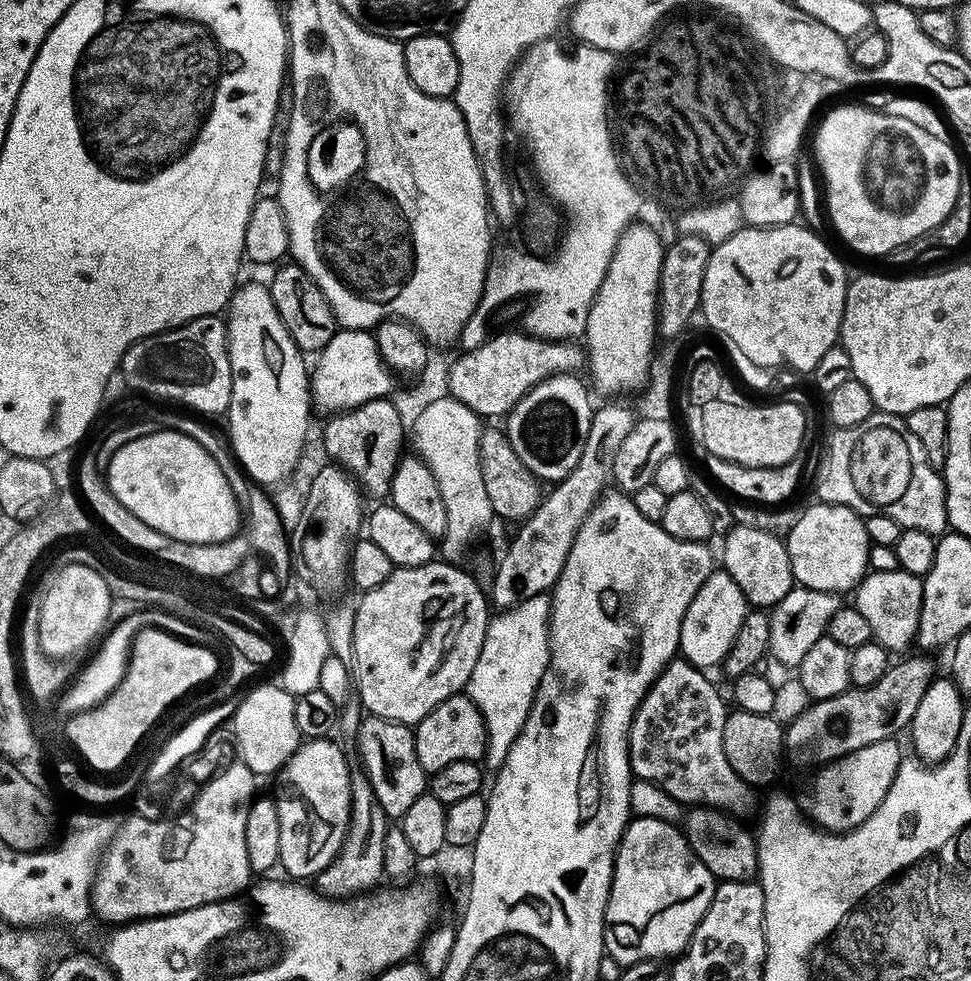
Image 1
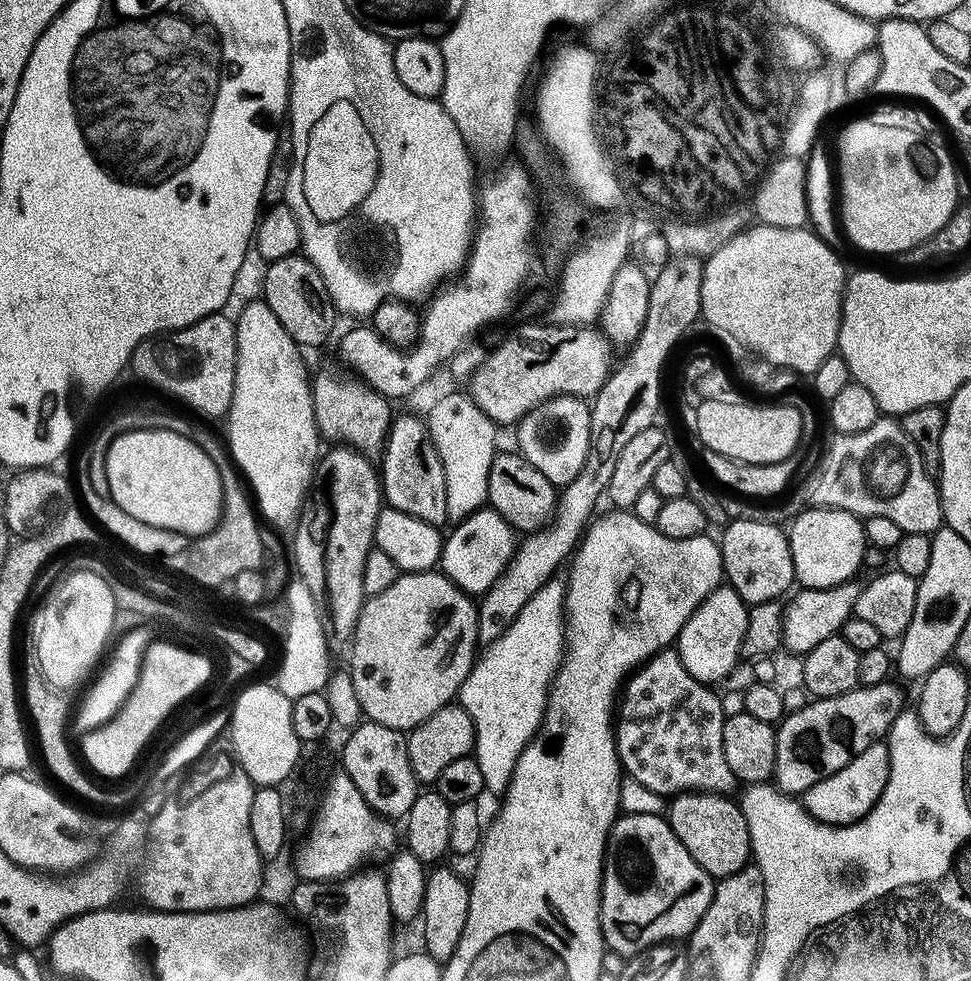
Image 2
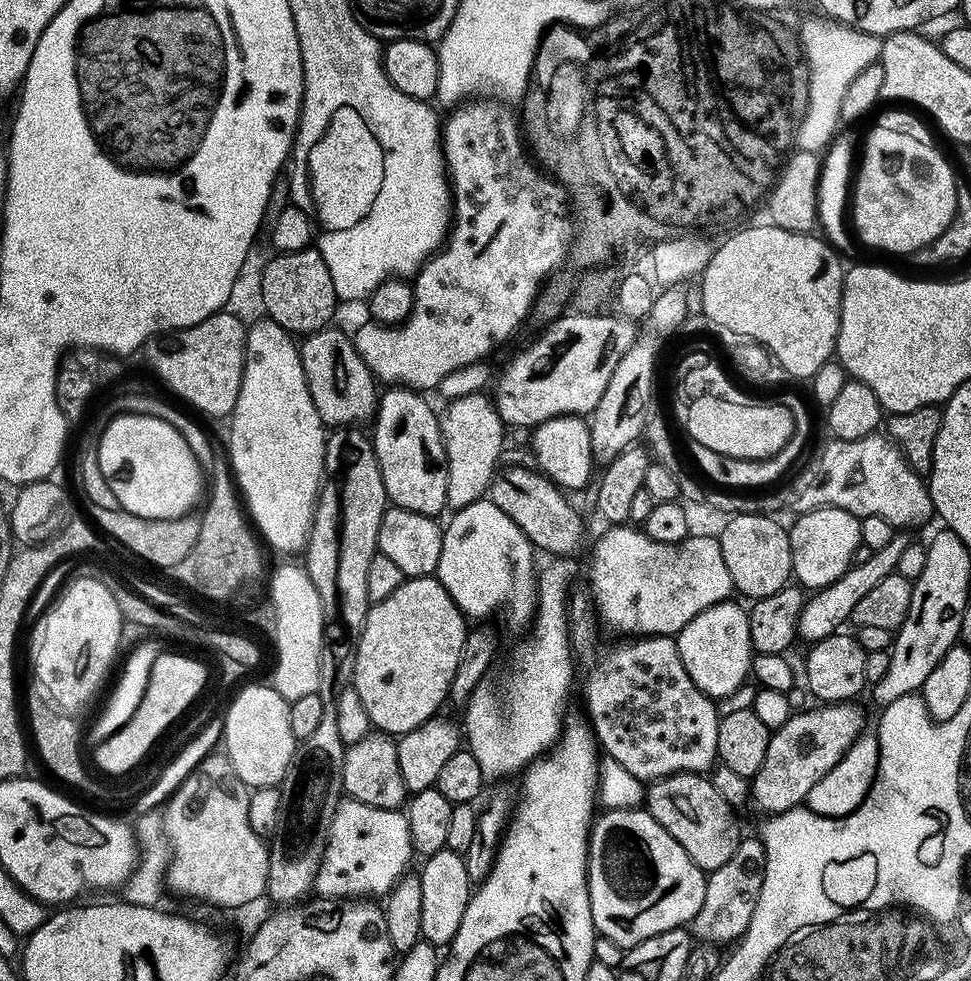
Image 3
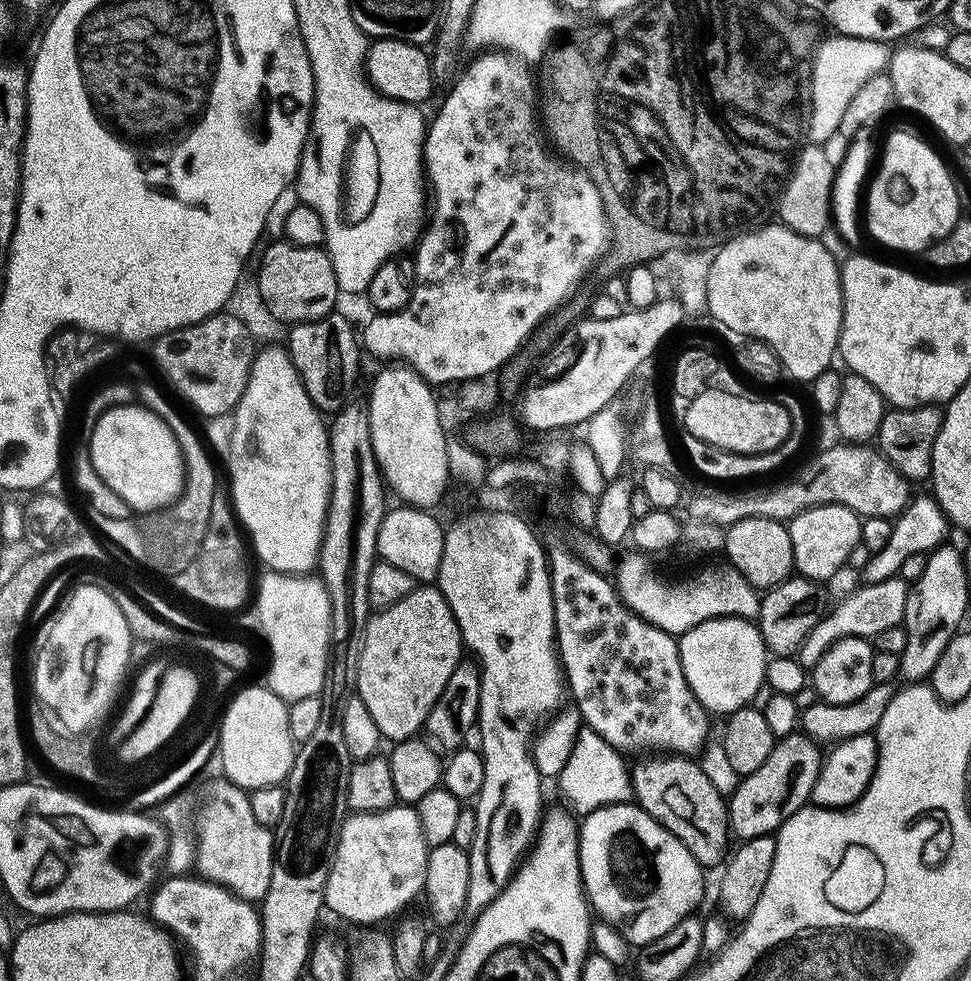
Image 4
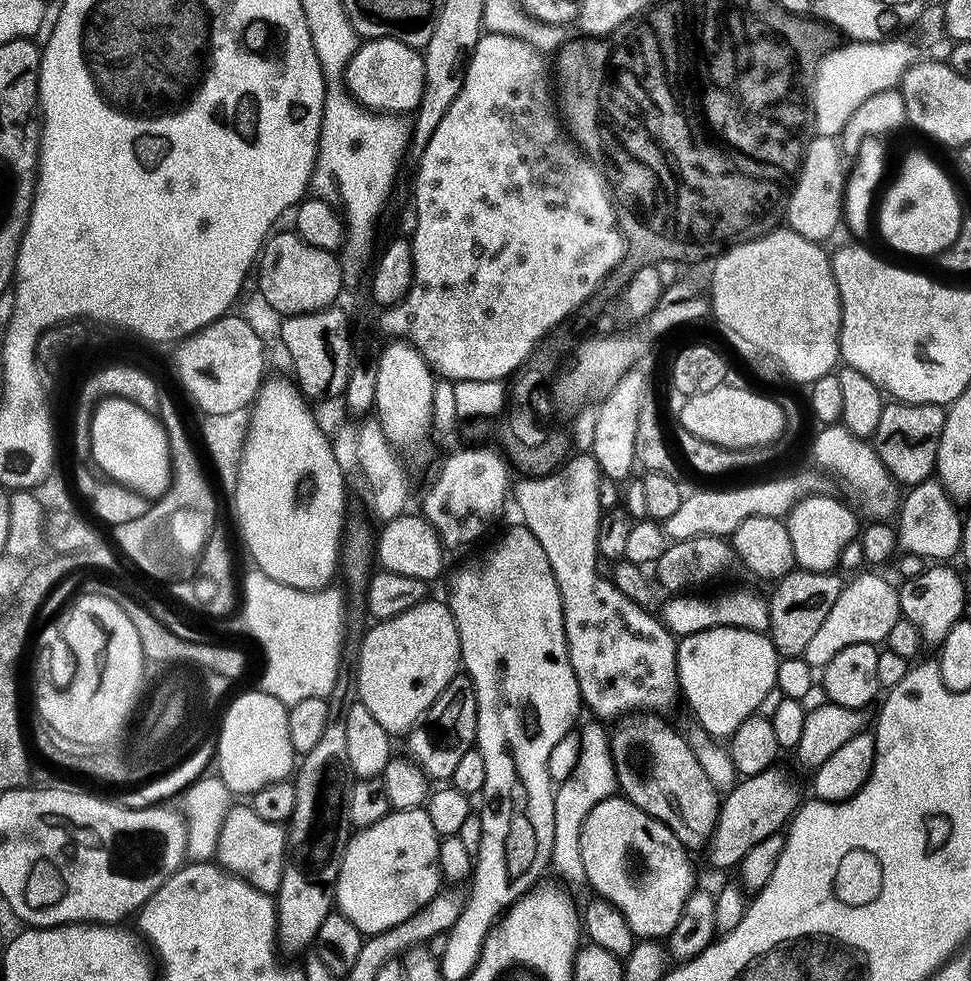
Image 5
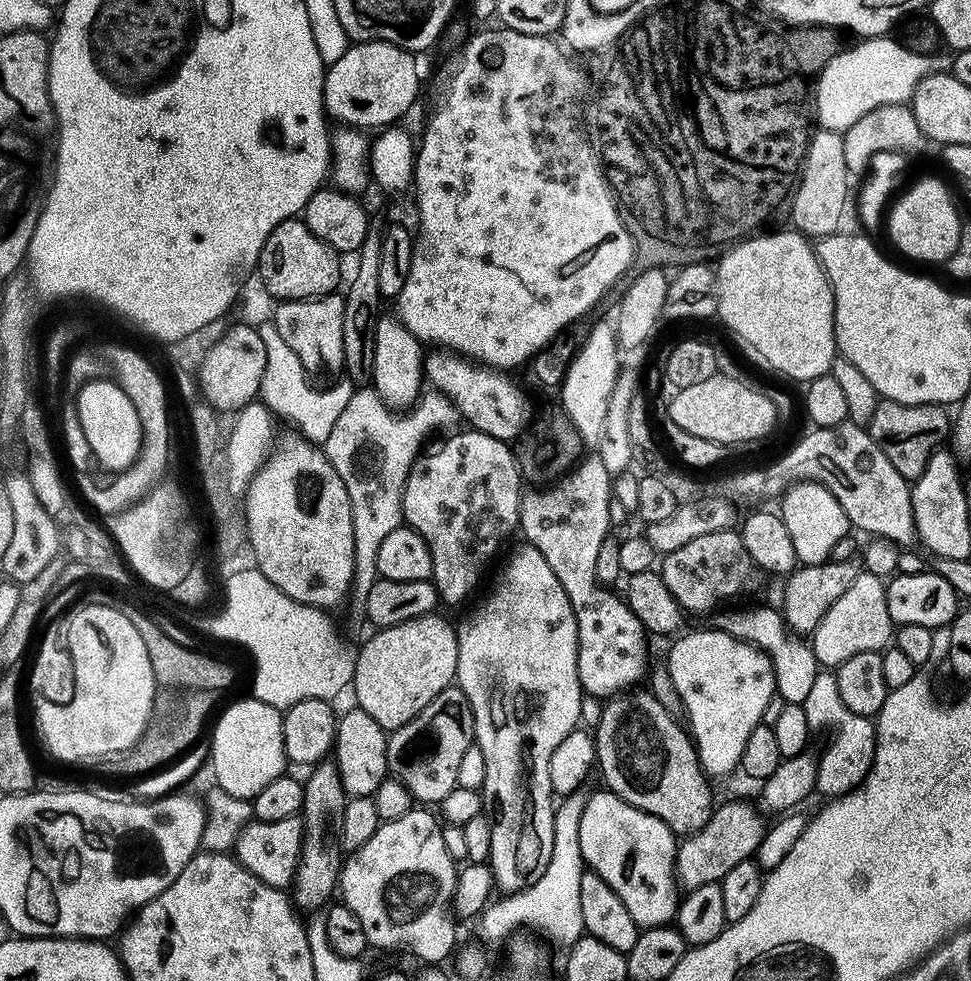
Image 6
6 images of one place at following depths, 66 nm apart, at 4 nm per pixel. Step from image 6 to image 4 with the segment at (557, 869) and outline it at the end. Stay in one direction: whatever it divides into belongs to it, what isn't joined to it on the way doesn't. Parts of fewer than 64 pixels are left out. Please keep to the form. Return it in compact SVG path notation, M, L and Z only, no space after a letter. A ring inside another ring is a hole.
M587 726L579 729L573 750L556 783L566 805L575 815L585 816L610 804L625 804L633 799L632 778L625 757L601 735Z

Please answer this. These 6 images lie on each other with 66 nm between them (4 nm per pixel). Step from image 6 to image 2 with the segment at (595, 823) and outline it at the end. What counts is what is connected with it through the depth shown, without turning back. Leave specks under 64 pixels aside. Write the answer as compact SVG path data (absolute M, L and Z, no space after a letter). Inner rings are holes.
M644 813L617 815L616 820L612 823L612 829L608 832L608 844L604 848L604 872L600 875L600 932L604 935L605 945L611 951L627 958L635 956L637 952L645 952L646 949L653 948L655 944L676 942L681 939L679 936L687 937L700 925L700 920L706 914L712 901L713 887L714 877L706 874L706 870L702 870L702 866L698 866L698 862L694 862L694 858L690 858L690 850L686 850L686 846L682 846L682 842L678 842L674 830L670 830L668 821L663 815Z

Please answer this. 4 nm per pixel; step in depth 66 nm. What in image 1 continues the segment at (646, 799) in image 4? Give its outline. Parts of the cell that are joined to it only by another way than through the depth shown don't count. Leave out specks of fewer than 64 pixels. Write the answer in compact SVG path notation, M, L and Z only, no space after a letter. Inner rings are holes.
M696 806L691 809L688 817L685 815L682 820L682 831L692 853L710 870L710 874L716 877L717 881L725 880L750 880L757 875L760 863L756 853L756 838L750 831L743 828L737 817L719 811L715 808Z

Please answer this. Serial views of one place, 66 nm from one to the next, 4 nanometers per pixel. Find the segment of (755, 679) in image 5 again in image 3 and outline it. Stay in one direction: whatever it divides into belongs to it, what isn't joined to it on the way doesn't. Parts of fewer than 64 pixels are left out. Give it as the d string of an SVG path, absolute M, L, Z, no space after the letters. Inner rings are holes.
M735 599L702 610L675 637L678 654L694 682L708 696L732 696L744 684L748 667L752 664L754 649L750 638L748 613L745 605L735 604Z

